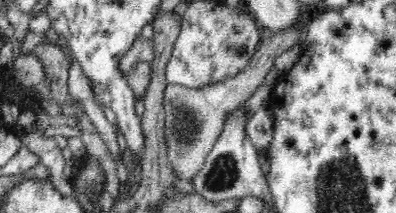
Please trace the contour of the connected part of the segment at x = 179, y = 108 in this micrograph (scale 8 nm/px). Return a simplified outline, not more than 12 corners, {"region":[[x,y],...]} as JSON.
{"region":[[274,33],[234,78],[164,89],[168,160],[192,180],[226,117],[303,33]]}

